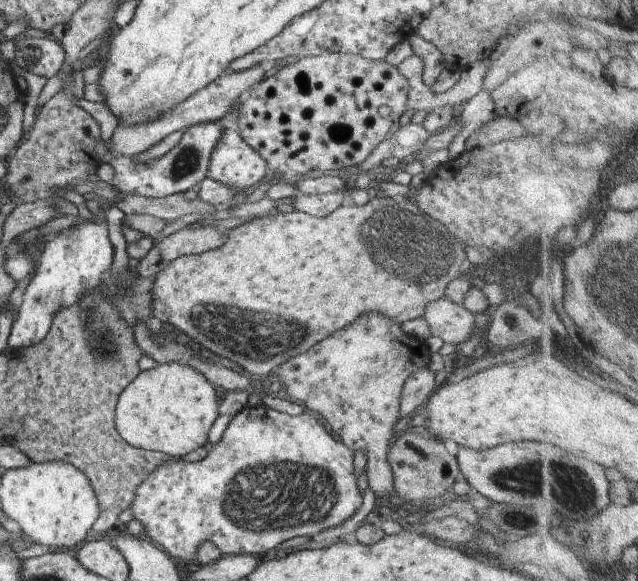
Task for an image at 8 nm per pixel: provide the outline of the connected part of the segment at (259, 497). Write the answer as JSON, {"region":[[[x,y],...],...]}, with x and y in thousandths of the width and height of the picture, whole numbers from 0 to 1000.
{"region":[[[384,699],[362,716],[343,759],[334,764],[318,790],[307,795],[292,795],[277,788],[262,788],[254,799],[241,804],[212,838],[207,861],[202,867],[207,893],[215,893],[224,904],[226,921],[240,938],[251,941],[271,967],[306,972],[306,959],[310,941],[321,933],[332,935],[350,957],[359,954],[401,955],[412,948],[422,948],[426,941],[453,931],[459,924],[487,924],[491,919],[533,900],[558,880],[566,866],[566,855],[560,847],[558,821],[553,816],[553,776],[544,773],[530,752],[517,745],[497,716],[475,707],[467,716],[455,716],[434,709],[415,699]]]}

